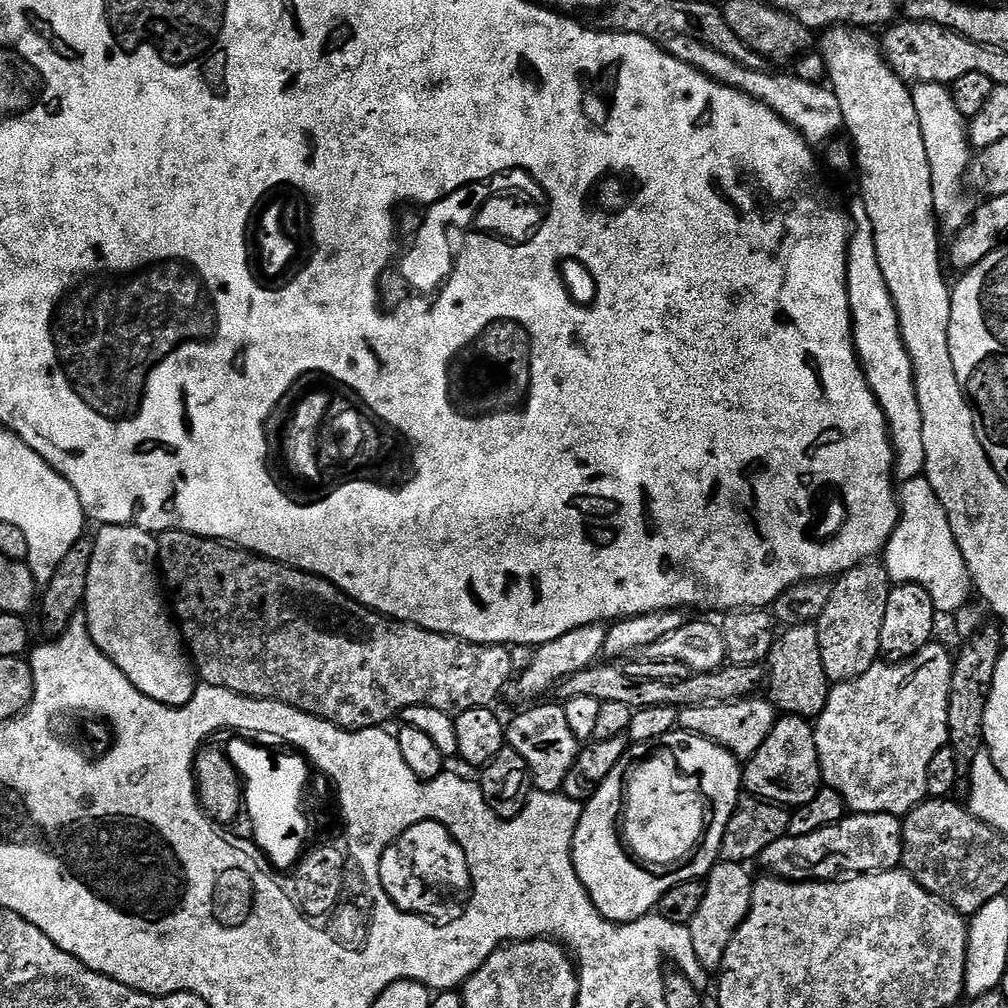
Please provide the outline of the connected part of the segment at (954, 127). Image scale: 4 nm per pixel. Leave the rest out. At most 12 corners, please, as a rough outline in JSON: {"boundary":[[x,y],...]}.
{"boundary":[[943,84],[911,93],[930,158],[936,219],[954,234],[974,211],[966,120]]}

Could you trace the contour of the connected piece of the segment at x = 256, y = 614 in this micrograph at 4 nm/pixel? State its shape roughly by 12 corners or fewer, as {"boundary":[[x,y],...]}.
{"boundary":[[185,532],[199,679],[345,730],[492,708],[512,654]]}

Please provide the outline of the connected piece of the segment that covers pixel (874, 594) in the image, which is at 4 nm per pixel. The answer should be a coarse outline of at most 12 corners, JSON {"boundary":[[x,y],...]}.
{"boundary":[[883,563],[832,584],[815,625],[826,678],[881,659],[890,591]]}

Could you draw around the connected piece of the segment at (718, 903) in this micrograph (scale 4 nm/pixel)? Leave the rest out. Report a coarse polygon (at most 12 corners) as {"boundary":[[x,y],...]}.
{"boundary":[[717,863],[687,925],[692,952],[719,969],[748,917],[753,877]]}

